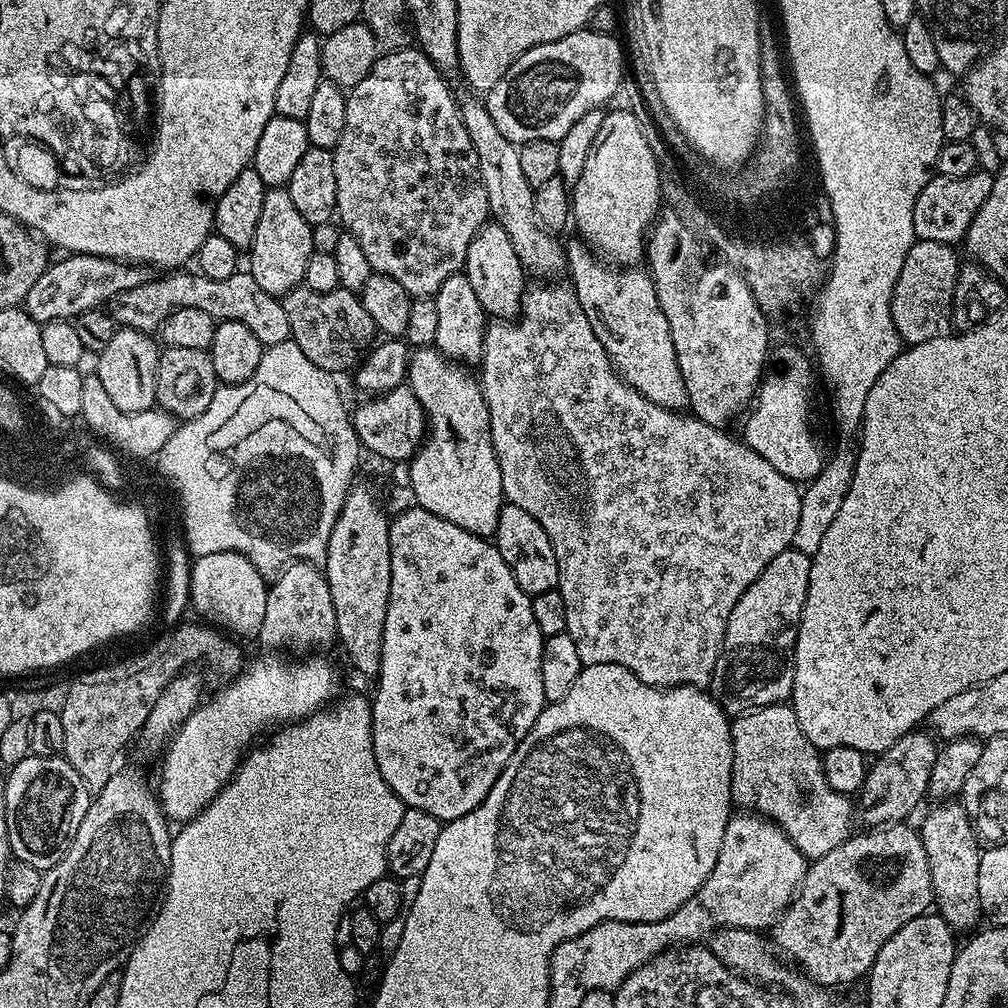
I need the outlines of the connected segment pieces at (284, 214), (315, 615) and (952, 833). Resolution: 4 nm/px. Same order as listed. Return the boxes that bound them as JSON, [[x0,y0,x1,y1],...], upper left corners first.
[[250,187,313,298],[259,560,336,650],[918,802,982,929]]

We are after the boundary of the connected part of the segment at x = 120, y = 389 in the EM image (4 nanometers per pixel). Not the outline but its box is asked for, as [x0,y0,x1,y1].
[94,326,161,412]

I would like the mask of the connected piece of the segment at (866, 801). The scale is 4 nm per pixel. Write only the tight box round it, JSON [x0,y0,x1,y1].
[858,730,938,826]

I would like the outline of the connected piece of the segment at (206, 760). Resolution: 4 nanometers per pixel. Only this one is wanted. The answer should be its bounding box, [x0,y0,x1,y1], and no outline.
[158,654,337,822]

